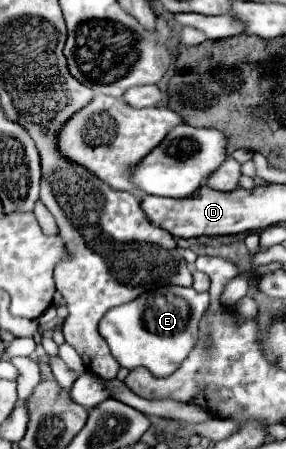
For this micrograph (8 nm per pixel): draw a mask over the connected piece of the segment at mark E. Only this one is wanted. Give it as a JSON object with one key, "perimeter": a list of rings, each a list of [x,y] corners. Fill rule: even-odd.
{"perimeter":[[[168,286],[168,290],[144,292],[132,302],[108,310],[98,324],[98,332],[110,346],[112,356],[120,362],[120,366],[128,370],[144,366],[154,376],[170,376],[174,370],[180,368],[182,360],[190,354],[192,346],[196,344],[198,320],[206,308],[208,308],[208,292],[196,292],[194,288],[184,288],[184,286]]]}

